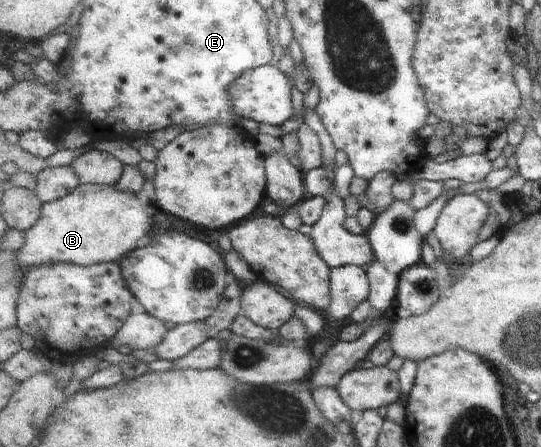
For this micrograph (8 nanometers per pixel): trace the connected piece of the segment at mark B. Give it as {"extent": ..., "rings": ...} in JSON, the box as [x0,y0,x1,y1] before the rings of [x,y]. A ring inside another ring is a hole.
{"extent":[17,184,154,272],"rings":[[[81,184],[64,198],[43,203],[40,220],[30,230],[24,232],[24,244],[17,252],[24,272],[34,265],[41,264],[76,263],[88,266],[120,261],[150,239],[148,230],[152,228],[154,218],[146,212],[148,205],[153,204],[142,202],[135,192],[124,192],[116,185],[95,184]]]}

